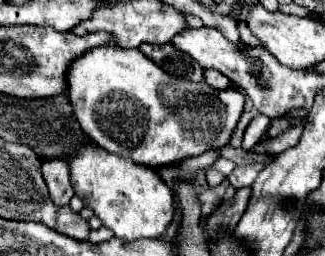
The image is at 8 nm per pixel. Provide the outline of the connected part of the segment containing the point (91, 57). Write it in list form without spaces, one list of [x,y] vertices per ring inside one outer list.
[[[96,46],[74,58],[66,70],[66,96],[76,122],[94,144],[108,152],[122,154],[136,164],[148,164],[150,168],[170,166],[188,156],[226,146],[244,108],[244,96],[234,88],[216,90],[206,82],[194,84],[178,80],[158,68],[148,56],[138,52],[138,48],[118,46]]]

